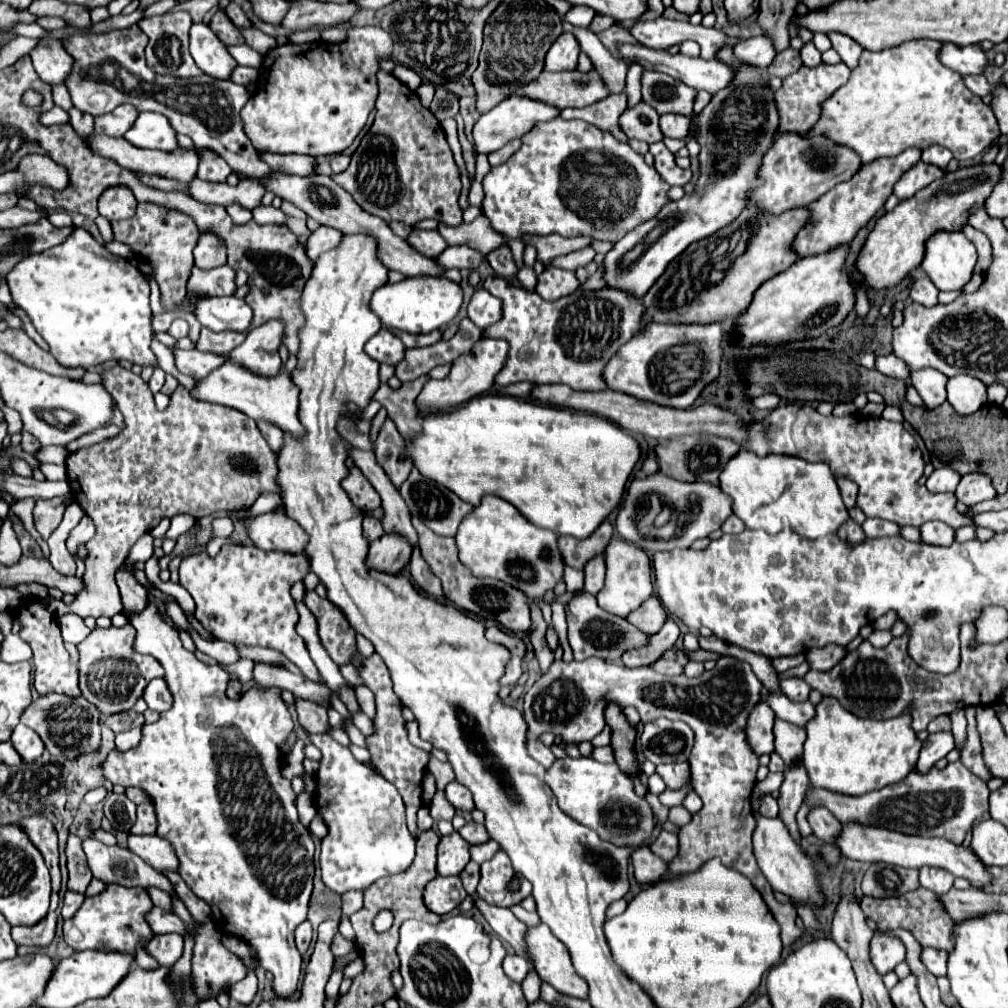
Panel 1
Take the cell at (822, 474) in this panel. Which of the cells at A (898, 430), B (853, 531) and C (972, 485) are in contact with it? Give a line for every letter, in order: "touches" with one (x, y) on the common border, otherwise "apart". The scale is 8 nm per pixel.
A: touches (794, 456)
B: touches (841, 524)
C: apart

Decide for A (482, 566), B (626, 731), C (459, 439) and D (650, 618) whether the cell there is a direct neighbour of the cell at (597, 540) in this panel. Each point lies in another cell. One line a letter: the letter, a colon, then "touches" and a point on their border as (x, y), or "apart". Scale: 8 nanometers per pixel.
A: touches (560, 551)
B: apart
C: touches (582, 538)
D: apart

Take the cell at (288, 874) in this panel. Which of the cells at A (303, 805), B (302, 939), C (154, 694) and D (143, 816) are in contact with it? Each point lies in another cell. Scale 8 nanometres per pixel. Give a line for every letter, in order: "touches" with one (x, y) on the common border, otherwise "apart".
A: touches (297, 813)
B: touches (295, 940)
C: touches (170, 694)
D: touches (155, 813)

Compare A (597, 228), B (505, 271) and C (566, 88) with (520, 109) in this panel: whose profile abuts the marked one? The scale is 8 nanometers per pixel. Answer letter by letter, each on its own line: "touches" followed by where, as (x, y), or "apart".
A: touches (537, 123)
B: apart
C: touches (539, 100)

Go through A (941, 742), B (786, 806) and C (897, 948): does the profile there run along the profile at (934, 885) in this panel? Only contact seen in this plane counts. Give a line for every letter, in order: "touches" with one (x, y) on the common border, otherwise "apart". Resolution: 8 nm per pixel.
A: apart
B: apart
C: apart

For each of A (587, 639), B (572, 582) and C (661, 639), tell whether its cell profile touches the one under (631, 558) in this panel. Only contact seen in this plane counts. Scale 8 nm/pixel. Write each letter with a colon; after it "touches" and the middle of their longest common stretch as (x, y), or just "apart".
A: touches (606, 610)
B: apart
C: apart

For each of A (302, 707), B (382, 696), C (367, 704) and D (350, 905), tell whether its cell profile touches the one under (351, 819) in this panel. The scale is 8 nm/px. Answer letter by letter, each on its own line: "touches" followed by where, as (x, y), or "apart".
A: touches (318, 733)
B: touches (401, 797)
C: apart
D: touches (352, 889)

